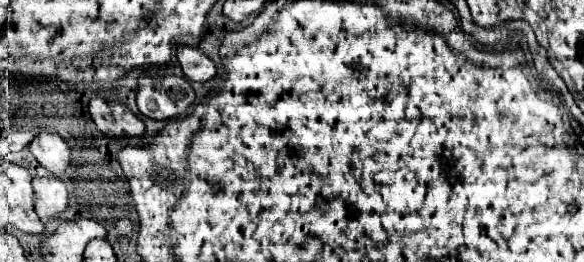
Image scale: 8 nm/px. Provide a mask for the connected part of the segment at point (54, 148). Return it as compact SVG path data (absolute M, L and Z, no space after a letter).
M39 133L29 149L47 171L67 171L67 167L71 165L73 149L59 133Z

